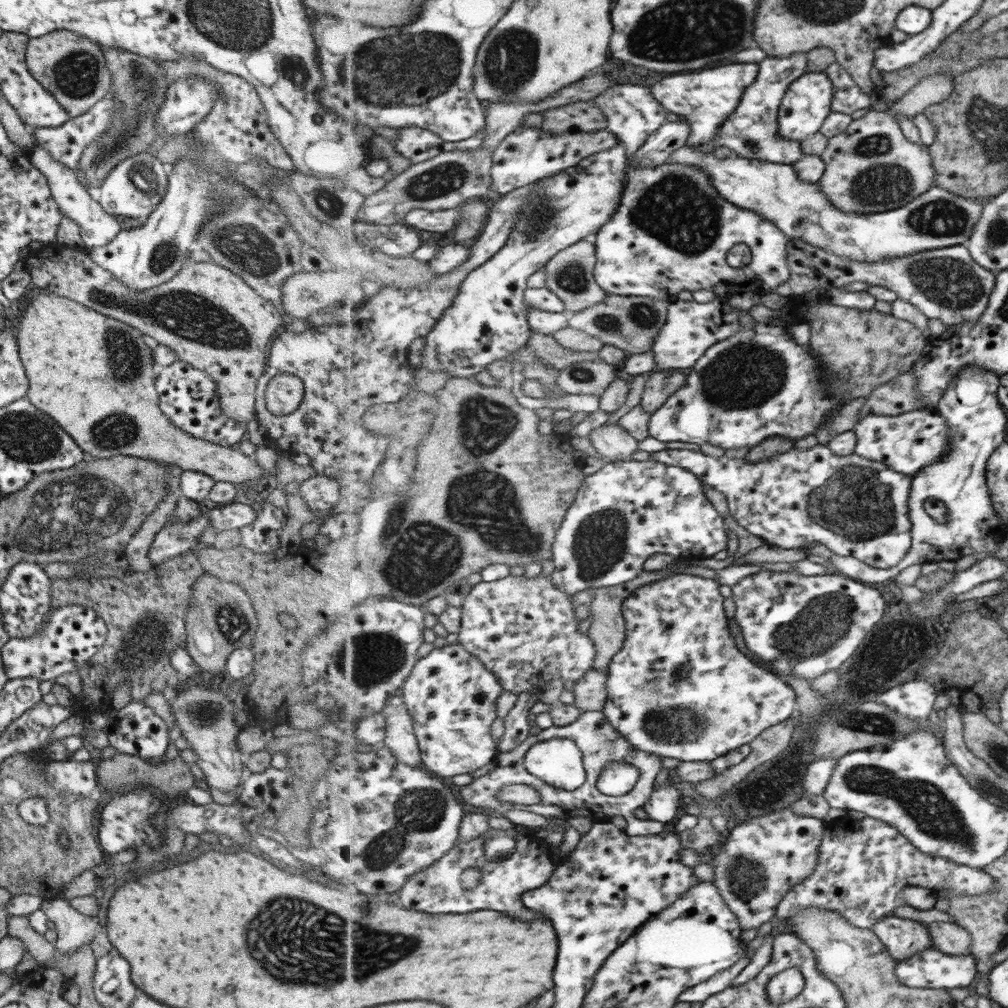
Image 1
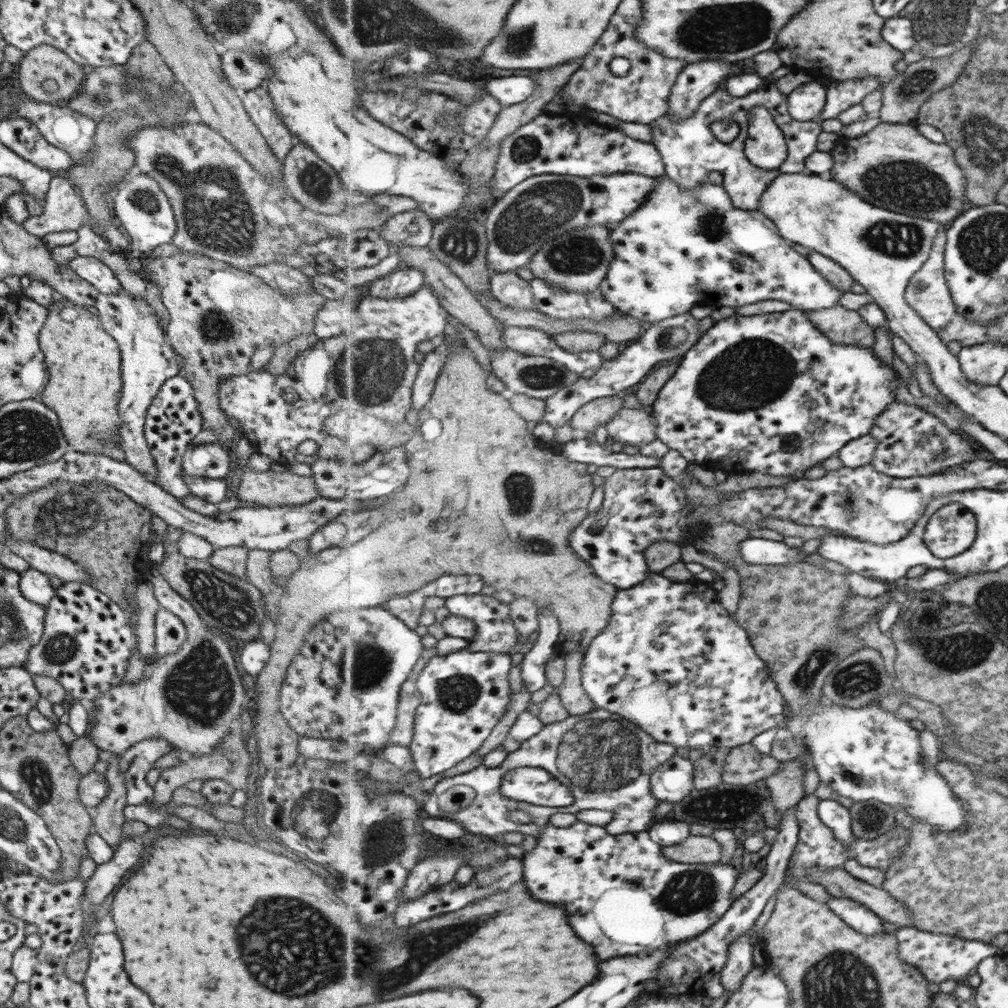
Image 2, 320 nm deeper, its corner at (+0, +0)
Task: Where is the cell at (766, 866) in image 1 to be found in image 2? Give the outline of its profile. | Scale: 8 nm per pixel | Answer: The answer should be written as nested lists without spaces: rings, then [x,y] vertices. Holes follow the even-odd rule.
[[[749,933],[740,936],[730,948],[728,963],[722,971],[721,980],[723,986],[730,994],[737,992],[743,984],[745,978],[755,966],[753,960],[753,945]]]

